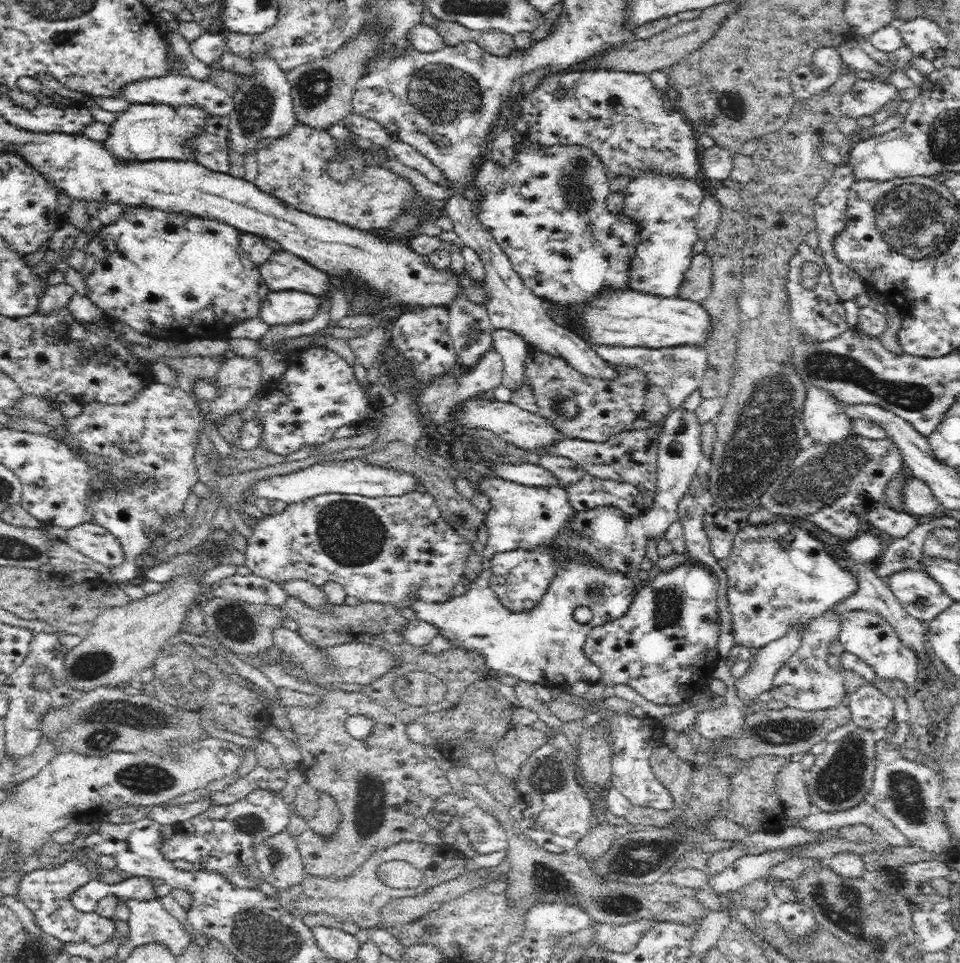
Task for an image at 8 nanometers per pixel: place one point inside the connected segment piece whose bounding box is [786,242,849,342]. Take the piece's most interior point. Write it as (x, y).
(820, 315)

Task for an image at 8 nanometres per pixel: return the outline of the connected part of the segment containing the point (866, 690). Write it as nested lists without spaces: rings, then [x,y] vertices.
[[[865,684],[849,696],[851,720],[858,728],[886,729],[894,719],[894,702],[875,686]]]

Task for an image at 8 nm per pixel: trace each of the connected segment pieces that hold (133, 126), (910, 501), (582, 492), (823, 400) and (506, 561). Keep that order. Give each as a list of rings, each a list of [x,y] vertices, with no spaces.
[[[133,104],[109,124],[109,135],[103,145],[122,163],[131,161],[195,161],[188,140],[202,132],[210,113],[198,106],[173,107],[168,104]]]
[[[908,475],[901,493],[904,495],[906,513],[912,513],[922,521],[933,518],[936,514],[940,502],[923,480]]]
[[[586,473],[582,480],[568,484],[567,497],[576,511],[592,510],[599,506],[620,508],[623,518],[644,512],[644,496],[630,483],[600,479]]]
[[[814,385],[807,390],[802,422],[813,442],[836,444],[853,434],[851,418],[840,409],[838,399]]]
[[[548,547],[534,550],[509,549],[508,552],[498,552],[490,562],[491,587],[506,609],[512,612],[526,612],[526,610],[530,612],[546,594],[556,574],[556,568],[558,565],[556,565],[554,551]]]

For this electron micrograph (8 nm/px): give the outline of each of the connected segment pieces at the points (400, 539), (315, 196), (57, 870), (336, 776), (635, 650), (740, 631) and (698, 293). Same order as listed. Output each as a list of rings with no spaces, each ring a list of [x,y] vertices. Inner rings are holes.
[[[412,491],[402,496],[389,497],[368,497],[358,494],[338,494],[330,492],[328,494],[320,494],[302,502],[288,504],[283,512],[276,515],[269,515],[263,519],[256,518],[257,523],[253,526],[253,535],[247,539],[248,552],[245,555],[245,565],[252,572],[262,578],[267,578],[272,582],[290,582],[290,580],[308,580],[316,586],[323,586],[328,580],[339,582],[348,596],[355,596],[361,602],[380,602],[382,604],[391,604],[396,608],[406,608],[411,606],[411,596],[416,595],[418,599],[431,603],[446,602],[450,599],[450,592],[454,585],[462,578],[466,560],[472,549],[464,537],[456,533],[456,529],[442,517],[440,509],[434,503],[434,497],[426,491],[420,493]]]
[[[297,123],[288,134],[283,134],[277,139],[262,139],[256,152],[258,176],[255,185],[263,192],[284,200],[302,212],[320,218],[329,218],[339,224],[362,231],[387,230],[397,220],[397,216],[402,213],[402,210],[412,202],[412,196],[416,196],[417,193],[415,188],[408,180],[404,180],[384,166],[365,167],[363,172],[354,174],[345,184],[334,181],[328,175],[328,162],[338,156],[336,144],[337,140],[330,133],[312,129],[300,123]]]
[[[78,859],[69,860],[57,867],[49,866],[36,869],[25,874],[18,884],[16,899],[21,900],[34,914],[34,923],[42,932],[58,938],[63,943],[88,942],[92,946],[100,946],[114,936],[115,923],[111,918],[100,916],[96,911],[81,912],[70,902],[70,894],[84,886],[91,878],[88,869]]]
[[[332,689],[321,694],[321,699],[320,706],[316,708],[288,707],[288,719],[301,752],[298,769],[317,792],[334,797],[342,820],[330,838],[309,831],[297,836],[295,841],[307,875],[342,879],[356,871],[374,851],[406,841],[404,836],[412,822],[418,816],[426,816],[436,800],[451,794],[452,788],[446,772],[438,767],[436,759],[426,753],[426,743],[411,741],[406,733],[406,724],[400,722],[389,707],[384,707],[362,691]],[[354,715],[364,715],[374,721],[373,732],[365,739],[358,740],[346,731],[346,719]]]
[[[690,558],[669,571],[658,570],[652,573],[651,578],[643,583],[643,587],[635,594],[633,603],[624,616],[616,620],[611,620],[609,623],[594,627],[588,632],[583,650],[586,657],[600,668],[602,674],[600,681],[602,681],[605,686],[609,687],[620,684],[632,687],[637,693],[644,696],[644,698],[649,701],[649,705],[652,706],[653,709],[662,705],[680,705],[681,703],[692,700],[692,696],[697,693],[701,693],[704,688],[707,688],[707,683],[713,679],[714,668],[716,668],[716,664],[720,660],[717,650],[720,628],[718,605],[716,604],[716,600],[718,600],[718,594],[716,593],[718,592],[718,586],[718,579],[714,572],[702,566],[702,564],[698,564],[698,562],[692,562]]]
[[[778,519],[741,528],[725,560],[734,641],[748,649],[764,648],[798,625],[804,630],[811,620],[850,598],[858,588],[854,570],[842,569],[822,541]]]
[[[705,253],[694,254],[678,289],[678,297],[702,303],[710,295],[712,284],[712,259]]]

